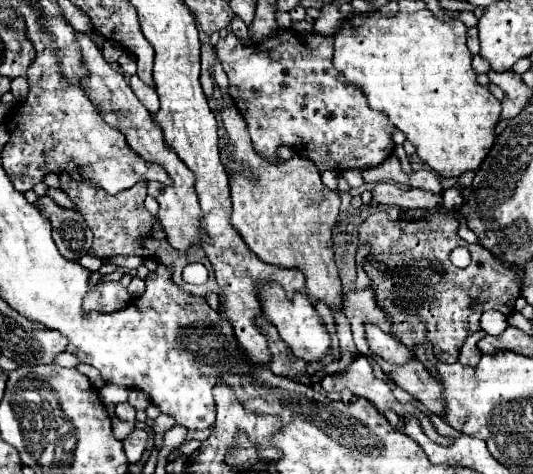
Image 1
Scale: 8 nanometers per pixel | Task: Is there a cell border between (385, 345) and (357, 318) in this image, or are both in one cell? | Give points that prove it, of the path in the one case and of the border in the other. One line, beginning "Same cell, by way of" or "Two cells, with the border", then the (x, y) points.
Two cells, with the border (372, 354), (365, 334), (365, 326), (368, 323), (377, 325), (384, 333), (393, 336)

